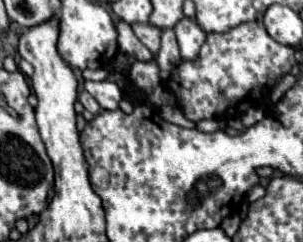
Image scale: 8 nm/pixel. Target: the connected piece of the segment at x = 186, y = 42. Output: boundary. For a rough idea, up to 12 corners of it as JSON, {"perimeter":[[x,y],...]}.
{"perimeter":[[193,19],[175,25],[181,59],[195,61],[205,43]]}

